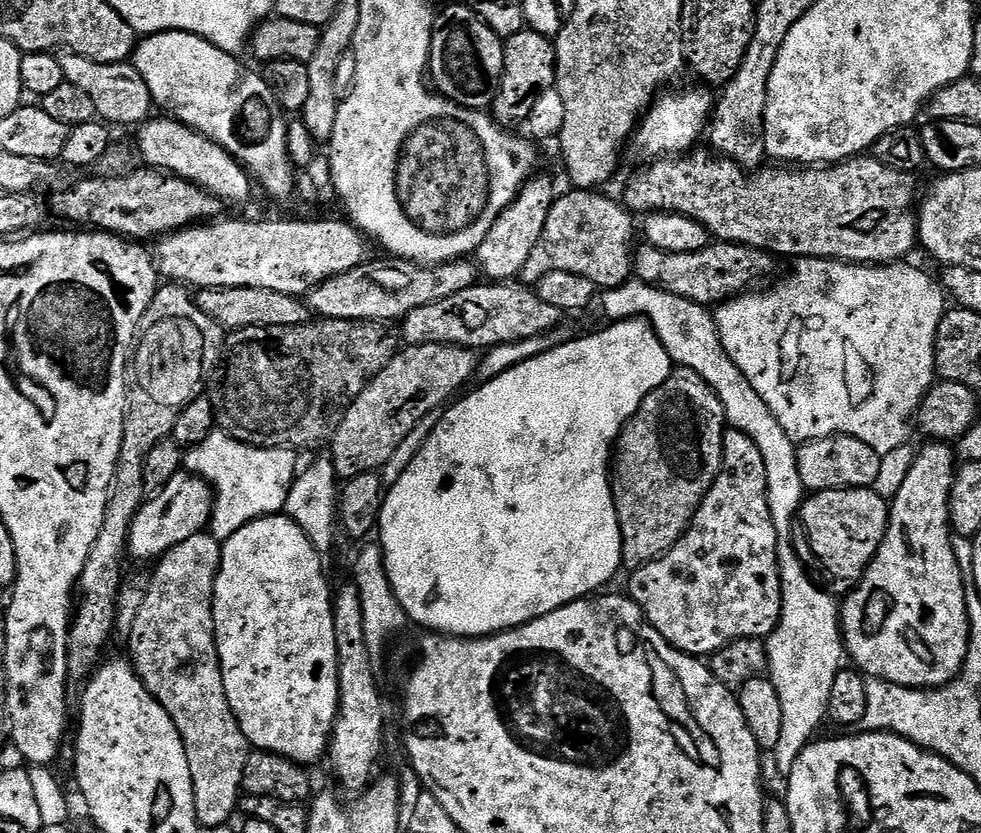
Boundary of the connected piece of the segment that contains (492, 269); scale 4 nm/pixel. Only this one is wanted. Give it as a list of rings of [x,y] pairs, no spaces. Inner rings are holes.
[[[538,176],[529,179],[517,193],[516,199],[505,208],[502,215],[496,220],[490,234],[483,240],[477,249],[477,257],[481,271],[494,282],[506,282],[515,279],[524,268],[530,251],[541,237],[549,217],[549,210],[555,204],[556,190],[546,178]]]

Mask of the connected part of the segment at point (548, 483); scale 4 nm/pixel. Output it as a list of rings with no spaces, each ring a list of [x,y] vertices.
[[[637,318],[637,319],[634,319],[634,320],[617,320],[617,321],[615,321],[615,322],[612,322],[612,323],[609,323],[609,324],[608,324],[608,325],[607,325],[607,326],[608,326],[608,327],[609,327],[609,328],[604,328],[604,329],[602,329],[602,330],[601,330],[601,332],[596,332],[596,333],[594,333],[594,334],[593,334],[593,336],[584,336],[584,337],[582,337],[582,338],[581,338],[581,340],[572,340],[572,341],[570,341],[570,342],[569,342],[569,344],[564,344],[564,345],[562,345],[562,346],[561,346],[561,348],[560,348],[560,345],[559,345],[559,346],[556,346],[556,347],[553,347],[553,349],[552,349],[552,351],[550,351],[550,352],[545,352],[545,353],[544,353],[544,355],[542,355],[542,356],[536,356],[536,357],[535,357],[535,359],[533,359],[533,360],[527,360],[527,362],[525,362],[525,363],[524,363],[524,364],[520,364],[520,365],[519,365],[519,366],[518,366],[518,367],[517,367],[517,368],[512,368],[512,369],[511,369],[511,370],[510,370],[510,371],[508,371],[508,372],[504,372],[504,373],[502,373],[502,374],[501,374],[501,375],[500,375],[500,376],[495,376],[495,377],[493,377],[493,378],[492,378],[492,379],[489,379],[489,380],[488,380],[488,381],[487,381],[487,382],[488,382],[488,383],[489,383],[489,384],[484,384],[484,385],[482,385],[482,386],[481,386],[481,388],[480,388],[480,389],[478,389],[478,390],[477,390],[477,392],[476,392],[476,393],[474,393],[474,394],[473,394],[473,396],[472,396],[472,397],[470,397],[470,398],[469,398],[469,400],[468,400],[468,401],[466,401],[466,402],[465,402],[465,404],[460,404],[460,405],[458,405],[458,406],[457,406],[457,408],[456,408],[456,417],[454,417],[454,418],[453,418],[453,420],[452,420],[452,421],[450,421],[450,422],[449,422],[449,424],[448,424],[448,425],[446,425],[446,426],[445,426],[445,428],[444,428],[444,429],[442,429],[442,430],[441,430],[441,432],[440,432],[440,433],[438,433],[438,434],[437,434],[437,436],[436,436],[436,441],[432,441],[432,440],[428,440],[428,441],[426,441],[426,442],[425,442],[425,444],[424,444],[424,449],[422,449],[422,450],[421,450],[421,452],[420,452],[420,453],[418,453],[418,454],[417,454],[417,456],[416,456],[416,458],[415,458],[415,459],[414,459],[414,460],[413,460],[413,462],[412,462],[412,465],[410,465],[410,466],[409,466],[409,468],[408,468],[408,473],[406,473],[406,474],[405,474],[405,476],[404,476],[404,477],[402,477],[402,478],[401,478],[401,480],[400,480],[400,481],[398,481],[398,482],[397,482],[397,484],[396,484],[396,485],[394,485],[394,486],[393,486],[393,488],[392,488],[392,485],[391,485],[391,488],[390,488],[390,491],[389,491],[389,492],[388,492],[388,493],[387,493],[387,496],[386,496],[386,499],[385,499],[385,502],[384,502],[384,511],[383,511],[383,512],[381,512],[381,513],[380,513],[380,527],[379,527],[379,529],[378,529],[378,537],[379,537],[379,536],[380,536],[380,539],[378,539],[378,540],[379,540],[379,543],[380,543],[380,544],[381,544],[381,545],[382,545],[382,547],[383,547],[383,551],[384,551],[384,566],[385,566],[385,570],[386,570],[386,572],[387,572],[387,578],[388,578],[388,583],[389,583],[389,584],[391,584],[391,588],[392,588],[392,592],[393,592],[393,594],[395,594],[395,596],[396,596],[396,598],[397,598],[397,600],[398,600],[398,602],[399,602],[399,603],[400,603],[400,604],[401,604],[401,606],[402,606],[402,607],[403,607],[403,608],[404,608],[404,612],[405,612],[405,614],[406,614],[406,615],[407,615],[407,616],[408,616],[408,618],[409,618],[409,621],[411,621],[411,623],[412,623],[412,624],[413,624],[413,625],[415,625],[415,623],[416,623],[416,624],[421,624],[421,626],[422,626],[422,627],[424,627],[424,628],[428,628],[428,629],[424,629],[424,630],[431,630],[431,631],[432,631],[432,632],[433,632],[433,633],[436,633],[436,634],[443,634],[443,635],[445,635],[445,636],[454,636],[454,637],[457,637],[457,638],[483,638],[483,637],[486,637],[486,636],[494,636],[494,635],[496,635],[496,633],[498,633],[498,632],[506,632],[506,631],[508,631],[508,629],[510,629],[510,628],[521,628],[521,627],[522,627],[522,626],[523,626],[523,624],[528,624],[528,623],[529,623],[529,622],[530,622],[530,621],[532,621],[532,620],[537,620],[537,619],[538,619],[538,618],[542,618],[542,617],[543,617],[543,616],[545,616],[545,615],[546,615],[546,614],[550,614],[550,613],[551,613],[551,612],[553,612],[553,611],[554,611],[554,610],[558,610],[558,609],[559,609],[559,608],[565,608],[565,607],[566,607],[566,605],[568,605],[568,604],[573,604],[573,603],[574,603],[574,601],[575,601],[575,600],[582,600],[582,599],[585,599],[585,598],[588,598],[588,597],[591,597],[591,596],[592,596],[592,595],[593,595],[593,594],[596,594],[596,593],[599,593],[599,592],[600,592],[600,591],[601,591],[601,589],[603,589],[603,588],[600,588],[600,587],[602,587],[602,586],[603,586],[603,584],[608,584],[608,583],[610,583],[610,582],[611,582],[611,580],[612,580],[612,575],[614,575],[614,574],[615,574],[615,572],[616,572],[616,571],[618,571],[618,570],[619,570],[619,571],[621,571],[621,568],[622,568],[622,561],[623,561],[623,559],[624,559],[624,537],[623,537],[623,536],[621,536],[621,534],[620,534],[620,519],[619,519],[619,518],[618,518],[618,514],[617,514],[617,513],[616,513],[616,498],[615,498],[615,496],[613,496],[613,494],[612,494],[612,481],[611,481],[611,479],[610,479],[610,461],[611,461],[611,460],[612,460],[612,459],[613,459],[613,456],[614,456],[614,445],[615,445],[615,443],[616,443],[616,441],[617,441],[617,440],[619,440],[619,438],[620,438],[620,434],[621,434],[621,432],[623,432],[623,431],[624,431],[624,426],[625,426],[625,424],[627,424],[627,423],[628,423],[628,421],[629,421],[629,420],[631,420],[631,419],[632,419],[632,417],[633,417],[633,416],[635,416],[635,415],[636,415],[636,411],[637,411],[637,410],[638,410],[638,409],[640,409],[640,404],[641,404],[641,403],[643,403],[643,401],[644,401],[644,399],[646,399],[646,398],[647,398],[647,397],[648,397],[648,396],[649,396],[649,394],[650,394],[650,393],[652,393],[652,391],[653,391],[653,390],[654,390],[654,389],[655,389],[655,388],[657,388],[657,387],[658,387],[658,386],[662,386],[662,385],[663,385],[663,384],[664,384],[664,383],[665,383],[665,382],[666,382],[666,378],[667,378],[667,377],[668,377],[668,375],[670,375],[670,373],[671,373],[671,372],[672,372],[672,370],[673,370],[673,367],[674,367],[674,365],[673,365],[673,362],[672,362],[672,359],[671,359],[671,358],[670,358],[670,354],[669,354],[669,353],[668,353],[668,352],[667,352],[667,351],[666,351],[666,349],[665,349],[665,348],[664,348],[664,347],[663,347],[663,346],[662,346],[662,342],[661,342],[661,341],[660,341],[660,339],[659,339],[659,338],[658,338],[658,334],[657,334],[657,333],[656,333],[656,331],[655,331],[655,330],[654,330],[654,329],[652,329],[652,325],[651,325],[651,324],[649,324],[649,323],[648,323],[648,321],[647,321],[647,320],[645,320],[645,319],[643,319],[643,318]]]

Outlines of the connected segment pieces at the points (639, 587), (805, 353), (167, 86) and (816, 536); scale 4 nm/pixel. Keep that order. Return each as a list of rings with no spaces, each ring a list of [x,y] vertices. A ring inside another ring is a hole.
[[[728,430],[724,433],[724,467],[720,473],[716,484],[708,492],[703,504],[696,511],[696,517],[692,519],[684,537],[676,543],[676,545],[668,551],[664,556],[660,556],[654,562],[647,564],[642,568],[635,569],[631,573],[632,576],[628,580],[627,595],[634,603],[644,612],[644,617],[652,623],[654,630],[658,630],[658,634],[662,634],[662,638],[673,648],[677,648],[680,652],[687,652],[690,656],[697,658],[708,658],[713,653],[719,652],[728,645],[735,643],[736,640],[758,640],[767,638],[775,632],[780,624],[780,617],[783,614],[783,586],[780,577],[779,556],[776,553],[778,546],[778,538],[776,533],[778,525],[772,519],[772,511],[770,510],[770,502],[768,501],[768,478],[766,476],[766,462],[762,458],[762,450],[758,450],[758,446],[749,436],[735,430]]]
[[[800,258],[795,261],[795,264],[796,269],[781,284],[773,283],[767,290],[756,290],[751,294],[738,296],[715,309],[714,319],[716,328],[720,332],[722,346],[738,366],[738,370],[742,370],[750,386],[754,386],[754,390],[758,390],[766,406],[770,406],[774,418],[778,418],[782,430],[786,430],[786,434],[791,436],[793,441],[811,442],[825,440],[827,436],[853,436],[866,442],[866,446],[879,452],[881,457],[890,455],[909,443],[908,423],[911,420],[913,423],[937,375],[936,346],[935,343],[930,342],[928,328],[924,325],[924,300],[936,300],[942,296],[941,285],[937,281],[935,284],[926,273],[919,272],[916,268],[907,268],[907,263],[904,262],[887,266],[869,266],[827,258]]]
[[[157,32],[145,35],[137,43],[134,67],[136,73],[146,82],[157,109],[165,108],[169,117],[179,120],[195,132],[201,132],[216,144],[221,144],[227,152],[237,158],[253,155],[246,160],[246,164],[257,181],[263,182],[268,176],[268,170],[276,170],[278,149],[280,154],[289,154],[287,147],[282,146],[280,140],[268,141],[276,128],[278,108],[276,98],[272,94],[272,85],[261,73],[259,76],[254,69],[247,68],[233,53],[218,50],[218,46],[189,32]]]
[[[838,488],[835,492],[818,492],[802,504],[804,528],[808,531],[808,544],[812,552],[824,563],[824,568],[836,580],[844,584],[855,585],[863,581],[866,569],[875,559],[884,536],[888,533],[890,519],[890,504],[872,488]]]

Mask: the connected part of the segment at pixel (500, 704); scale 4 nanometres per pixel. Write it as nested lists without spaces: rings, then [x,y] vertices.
[[[520,648],[520,652],[504,656],[496,676],[492,676],[492,708],[496,708],[496,720],[508,732],[508,740],[520,752],[528,752],[536,760],[548,760],[548,764],[564,764],[564,768],[580,768],[580,772],[608,772],[632,752],[632,720],[628,720],[624,700],[608,684],[600,684],[596,676],[576,668],[564,652],[552,652],[552,648]]]

